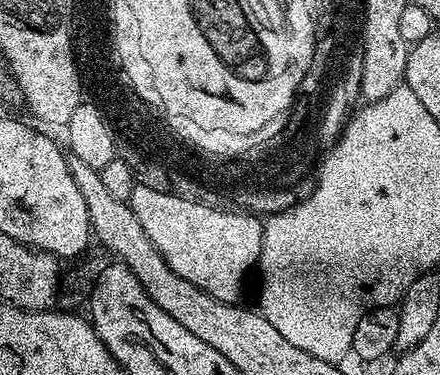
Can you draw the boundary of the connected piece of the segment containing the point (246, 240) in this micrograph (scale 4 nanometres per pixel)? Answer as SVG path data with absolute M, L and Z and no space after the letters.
M139 184L135 185L129 203L144 232L176 276L203 290L217 302L239 301L242 277L249 272L253 262L255 265L259 261L262 253L264 222L261 217L234 208L219 208L182 199Z

